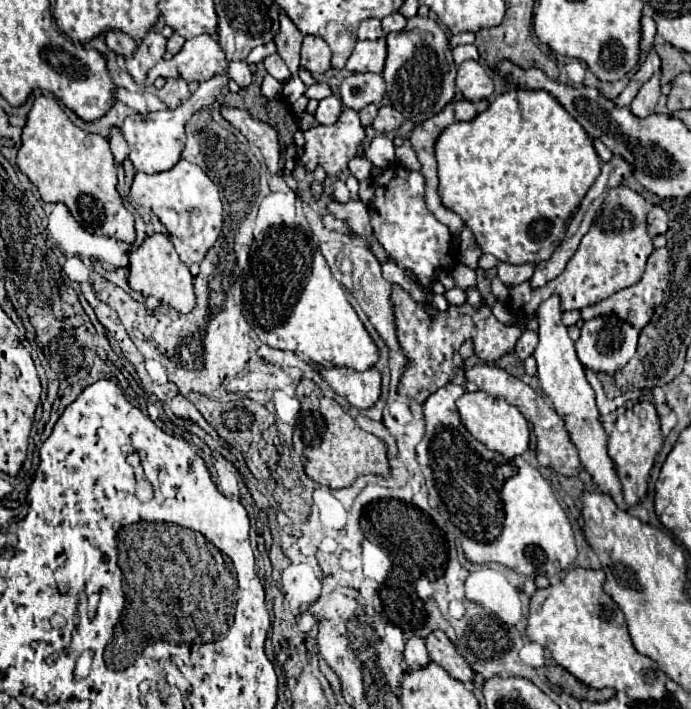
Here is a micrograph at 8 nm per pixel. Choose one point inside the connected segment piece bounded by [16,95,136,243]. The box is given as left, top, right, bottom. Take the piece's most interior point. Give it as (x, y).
(68, 165)

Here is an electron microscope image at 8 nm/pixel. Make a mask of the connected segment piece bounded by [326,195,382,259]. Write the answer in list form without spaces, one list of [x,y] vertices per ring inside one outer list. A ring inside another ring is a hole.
[[[328,195],[326,201],[326,209],[332,217],[342,219],[348,223],[348,227],[356,233],[366,237],[368,241],[372,241],[372,251],[376,255],[376,259],[382,259],[382,247],[378,247],[378,243],[374,243],[374,239],[370,239],[370,223],[368,223],[368,211],[366,205],[362,201],[346,201],[340,203],[334,195]]]

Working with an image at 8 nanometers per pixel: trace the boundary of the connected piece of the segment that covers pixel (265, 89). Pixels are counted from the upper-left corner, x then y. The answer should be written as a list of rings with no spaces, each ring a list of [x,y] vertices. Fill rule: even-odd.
[[[266,75],[264,81],[262,81],[262,93],[268,97],[268,99],[274,99],[282,93],[282,83],[276,81],[272,75]]]

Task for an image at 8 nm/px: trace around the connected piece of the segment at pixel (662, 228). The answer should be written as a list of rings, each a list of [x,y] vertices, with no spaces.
[[[660,205],[650,207],[650,211],[648,211],[648,233],[652,237],[656,237],[660,233],[666,233],[666,229],[668,229],[668,215],[666,215],[666,211]]]

